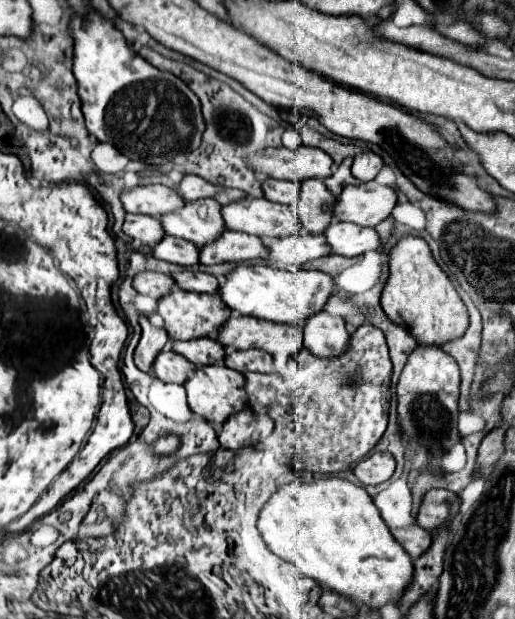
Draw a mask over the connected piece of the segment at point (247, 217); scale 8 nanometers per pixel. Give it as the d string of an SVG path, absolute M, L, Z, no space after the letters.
M242 199L232 205L222 207L226 227L230 231L240 231L256 237L286 237L298 235L300 223L292 209L282 203L272 203L262 199Z

